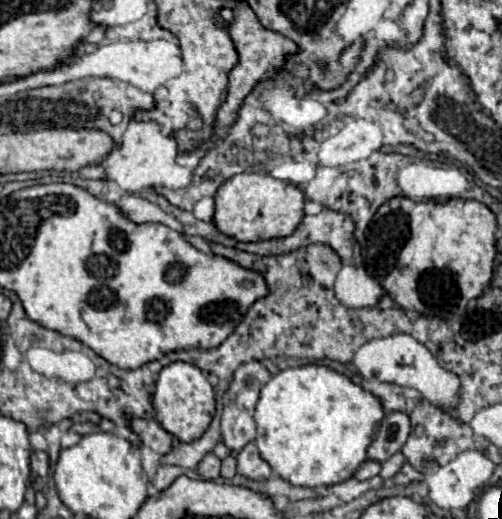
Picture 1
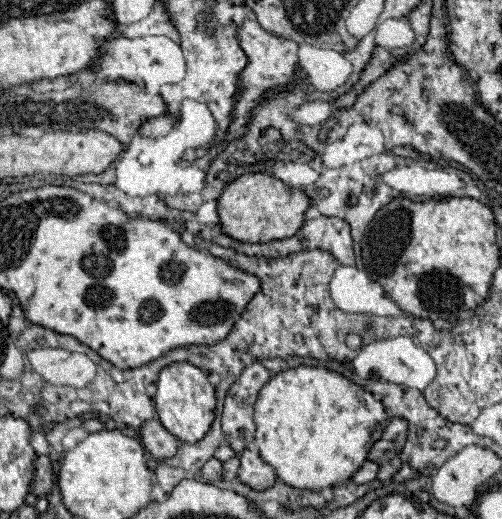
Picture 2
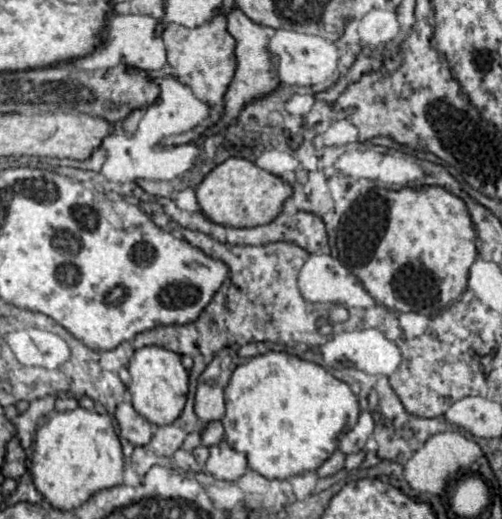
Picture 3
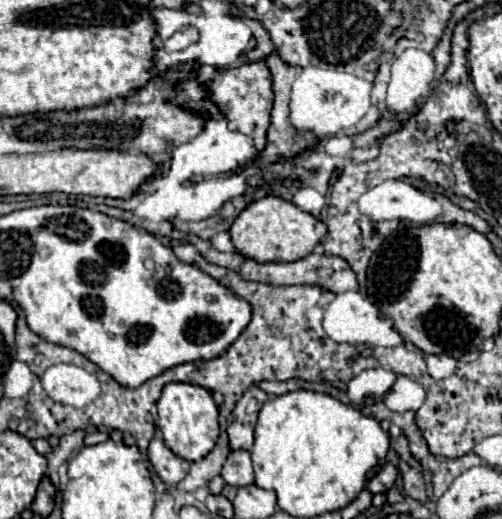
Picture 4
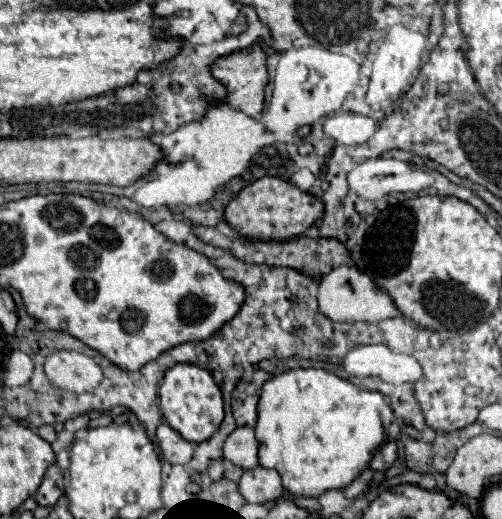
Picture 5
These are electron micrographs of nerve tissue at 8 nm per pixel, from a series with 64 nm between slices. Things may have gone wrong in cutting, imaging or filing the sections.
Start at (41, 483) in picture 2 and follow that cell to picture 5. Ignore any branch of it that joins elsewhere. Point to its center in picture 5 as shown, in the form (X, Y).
(49, 494)

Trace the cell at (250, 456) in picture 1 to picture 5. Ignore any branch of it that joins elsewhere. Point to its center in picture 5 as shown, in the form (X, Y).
(259, 486)

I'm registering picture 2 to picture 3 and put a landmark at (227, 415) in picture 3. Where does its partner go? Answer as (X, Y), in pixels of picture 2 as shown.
(257, 430)

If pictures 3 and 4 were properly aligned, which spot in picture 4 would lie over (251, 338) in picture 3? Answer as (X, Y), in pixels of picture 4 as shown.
(280, 375)

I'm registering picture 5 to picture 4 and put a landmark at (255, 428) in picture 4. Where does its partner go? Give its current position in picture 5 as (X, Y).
(256, 407)

